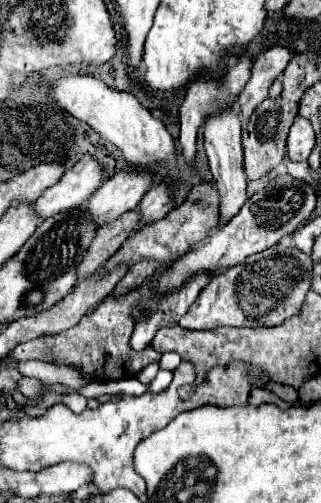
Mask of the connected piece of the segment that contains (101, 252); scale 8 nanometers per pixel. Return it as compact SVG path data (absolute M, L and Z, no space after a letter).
M130 210L122 218L110 222L108 226L98 228L84 260L78 266L76 284L80 284L84 278L90 278L90 274L96 274L96 270L104 266L104 262L124 244L130 232L136 230L136 226L138 226L138 212Z

